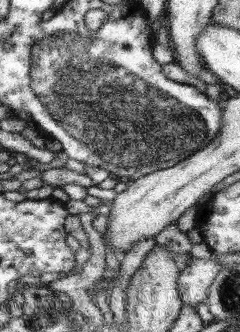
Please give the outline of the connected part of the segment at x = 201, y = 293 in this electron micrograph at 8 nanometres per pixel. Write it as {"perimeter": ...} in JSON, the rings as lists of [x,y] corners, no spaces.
{"perimeter":[[[191,256],[191,259],[190,264],[186,264],[178,277],[178,289],[182,294],[183,302],[196,309],[200,302],[206,302],[208,286],[223,267],[214,256],[210,259]]]}

